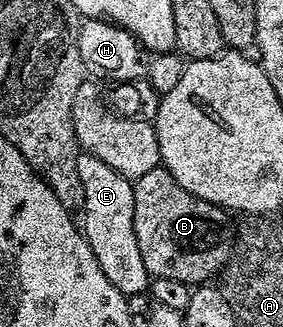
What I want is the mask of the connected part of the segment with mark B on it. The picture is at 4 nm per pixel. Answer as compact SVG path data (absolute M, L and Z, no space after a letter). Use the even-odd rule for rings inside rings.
M161 164L152 168L152 172L144 172L144 176L133 179L133 184L132 220L136 228L136 244L140 244L140 256L144 259L144 268L148 268L151 279L206 284L213 279L210 278L213 274L218 276L225 271L236 245L234 246L234 226L229 218L231 215L223 207L213 206L208 200L200 200L192 196L192 192L180 188L180 184L176 184L174 177Z

